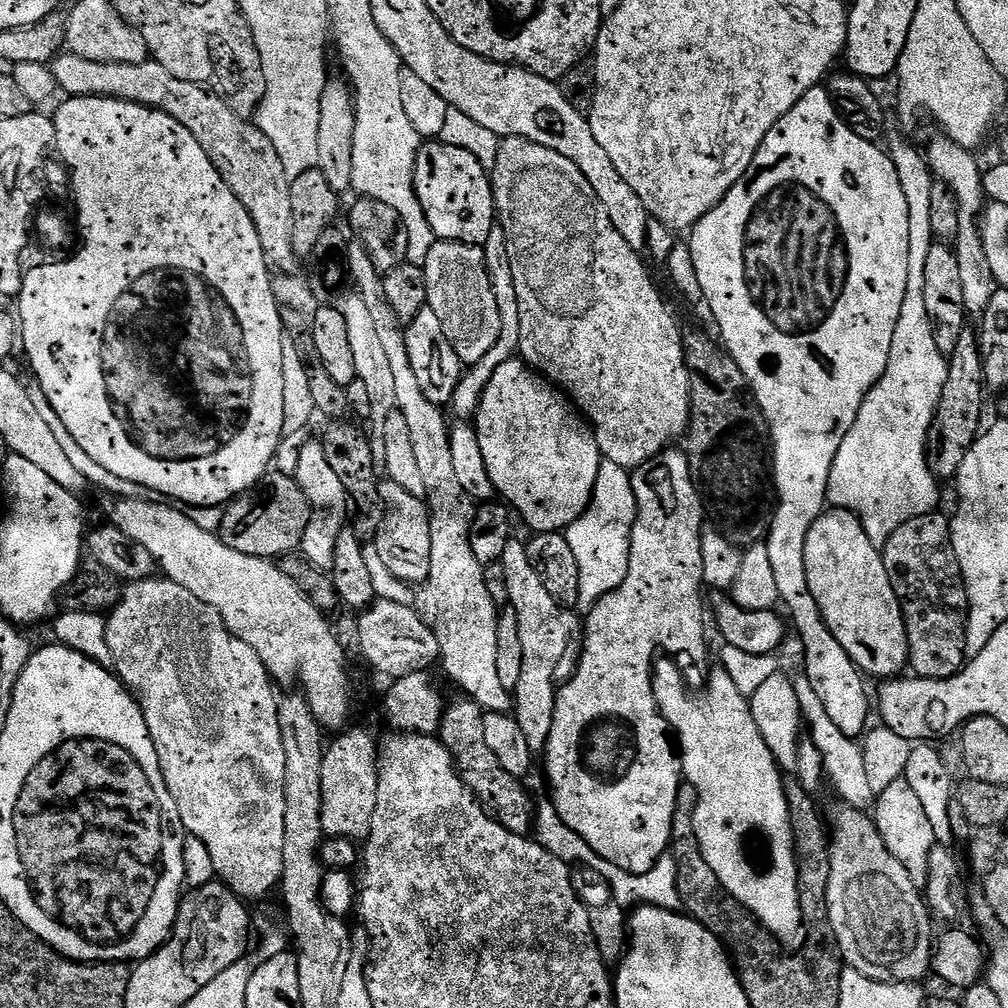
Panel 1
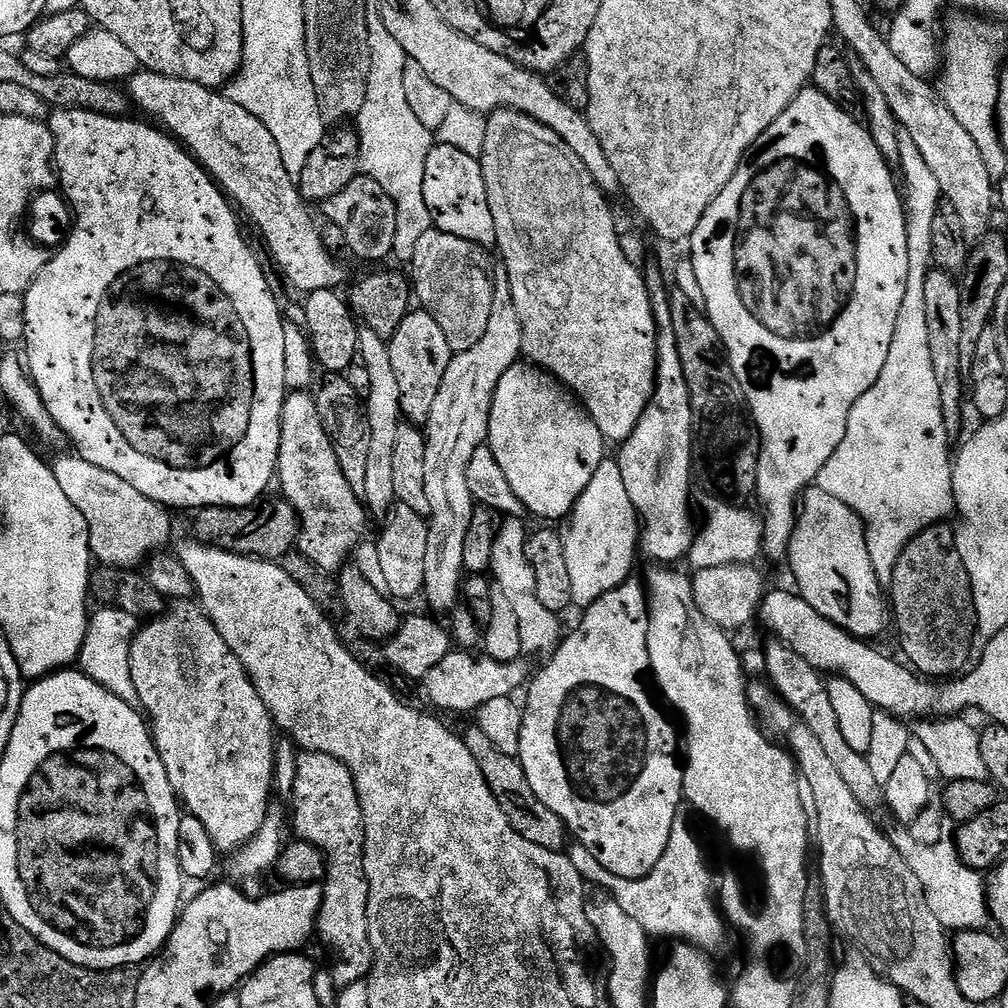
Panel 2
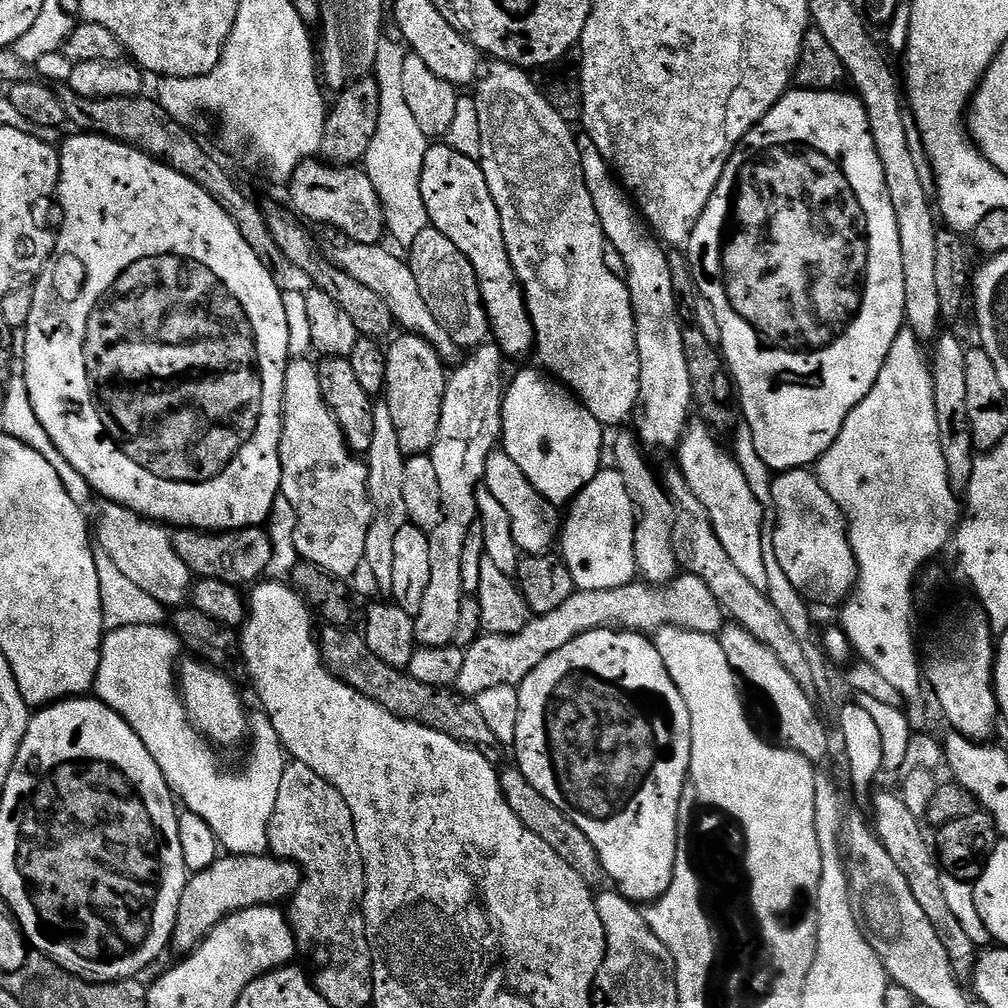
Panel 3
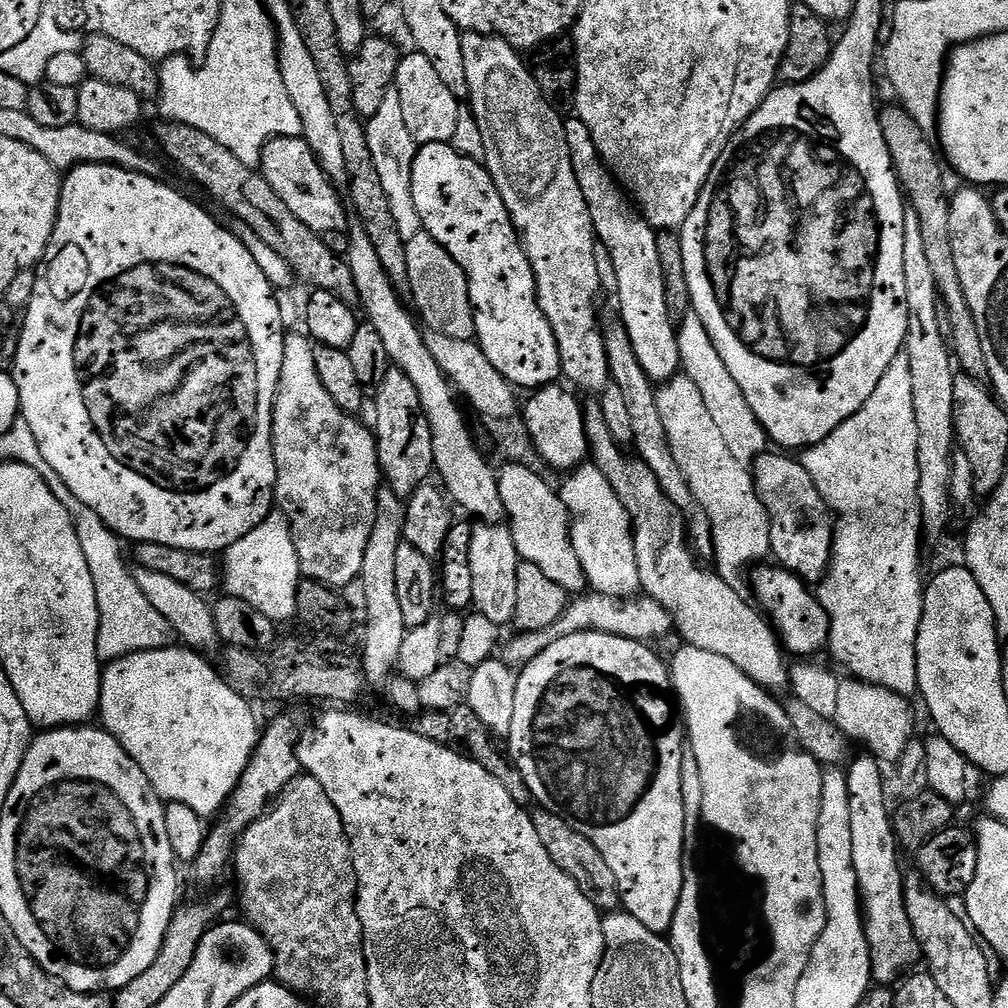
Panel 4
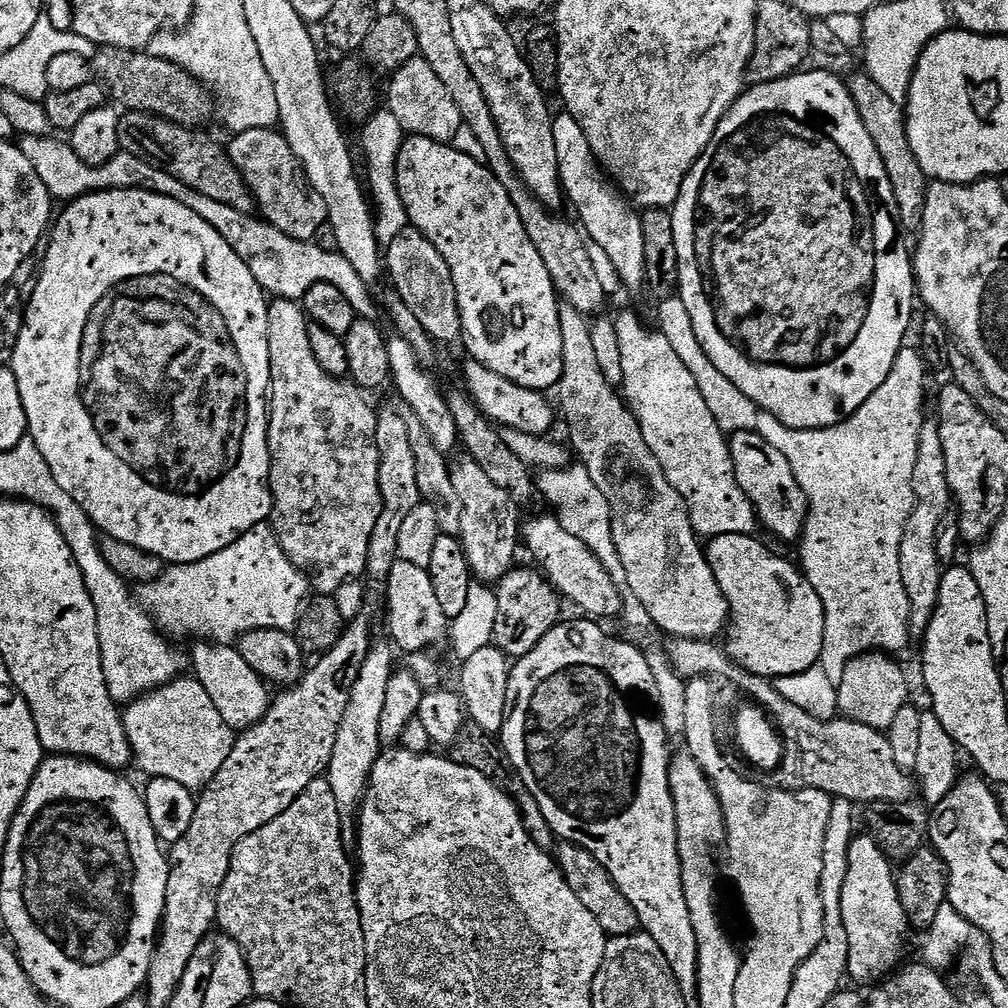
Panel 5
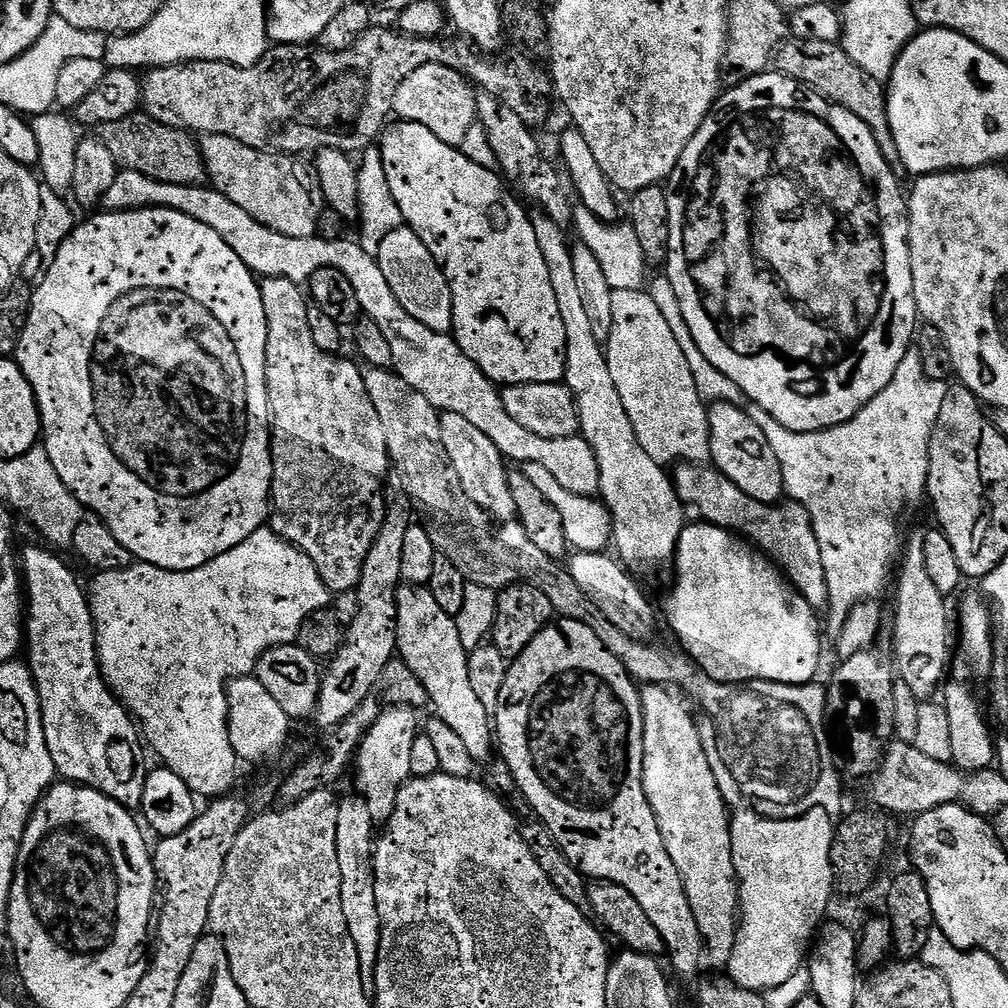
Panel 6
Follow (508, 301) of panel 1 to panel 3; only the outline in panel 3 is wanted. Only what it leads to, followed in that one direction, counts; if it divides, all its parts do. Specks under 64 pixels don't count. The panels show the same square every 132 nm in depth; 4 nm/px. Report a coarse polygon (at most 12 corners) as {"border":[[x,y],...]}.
{"border":[[502,353],[448,377],[431,450],[442,522],[413,622],[421,648],[461,623],[462,546],[502,433]]}

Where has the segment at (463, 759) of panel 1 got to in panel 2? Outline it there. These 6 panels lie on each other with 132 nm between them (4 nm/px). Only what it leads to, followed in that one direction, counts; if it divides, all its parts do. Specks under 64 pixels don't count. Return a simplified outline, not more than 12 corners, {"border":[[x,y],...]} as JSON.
{"border":[[480,728],[463,733],[510,826],[564,852],[562,818],[530,790],[519,759]]}

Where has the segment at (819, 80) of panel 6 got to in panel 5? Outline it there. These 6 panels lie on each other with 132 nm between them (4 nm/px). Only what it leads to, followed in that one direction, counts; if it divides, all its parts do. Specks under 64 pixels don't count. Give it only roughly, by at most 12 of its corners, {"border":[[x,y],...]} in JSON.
{"border":[[867,71],[846,80],[874,138],[905,233],[919,233],[930,178],[905,105]]}

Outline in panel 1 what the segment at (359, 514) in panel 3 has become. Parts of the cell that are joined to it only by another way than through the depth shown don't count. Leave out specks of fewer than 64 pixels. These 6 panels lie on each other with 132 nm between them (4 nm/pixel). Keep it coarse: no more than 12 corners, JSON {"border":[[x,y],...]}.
{"border":[[319,439],[296,456],[294,475],[312,507],[299,551],[334,566],[350,520],[342,481]]}

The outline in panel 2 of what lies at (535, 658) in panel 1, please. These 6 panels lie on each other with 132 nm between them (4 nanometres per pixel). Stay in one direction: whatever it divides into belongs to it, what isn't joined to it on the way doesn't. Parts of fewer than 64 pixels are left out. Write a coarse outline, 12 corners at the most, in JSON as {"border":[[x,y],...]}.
{"border":[[523,519],[503,521],[491,579],[518,617],[522,653],[560,647],[561,617],[538,599]]}

